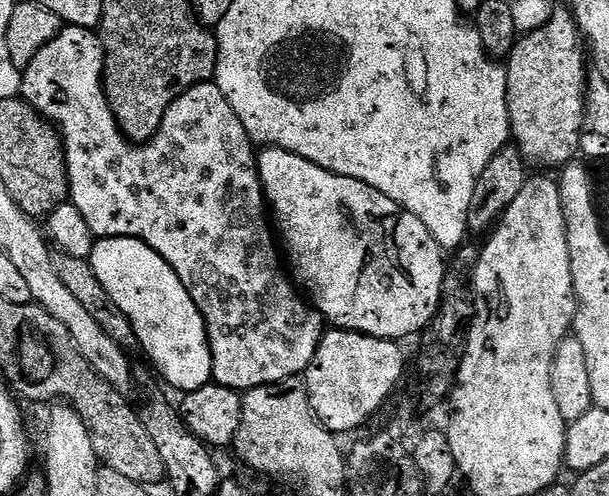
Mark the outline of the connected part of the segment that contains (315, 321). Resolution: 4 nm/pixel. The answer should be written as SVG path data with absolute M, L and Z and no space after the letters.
M66 25L58 32L56 39L52 39L52 43L40 47L40 55L36 55L36 59L32 59L32 63L28 63L28 67L22 70L22 92L20 94L22 100L30 104L37 113L42 114L45 120L53 123L62 135L62 146L66 152L66 170L70 180L69 200L78 208L80 215L84 215L84 223L88 223L95 238L136 237L145 245L151 245L174 268L176 275L186 284L186 290L190 292L196 307L202 313L212 351L214 381L217 384L229 389L245 391L305 374L316 355L318 344L322 341L324 318L313 304L308 303L307 298L300 292L299 286L292 280L288 269L278 262L279 246L276 244L276 233L272 228L271 218L268 216L266 194L262 191L262 180L258 174L256 145L250 140L244 123L240 123L236 111L232 111L228 99L224 99L218 85L203 83L194 85L170 104L160 131L151 141L131 143L126 134L122 132L120 122L114 118L114 112L110 109L106 98L105 66L106 52L102 46L101 36L92 29Z

